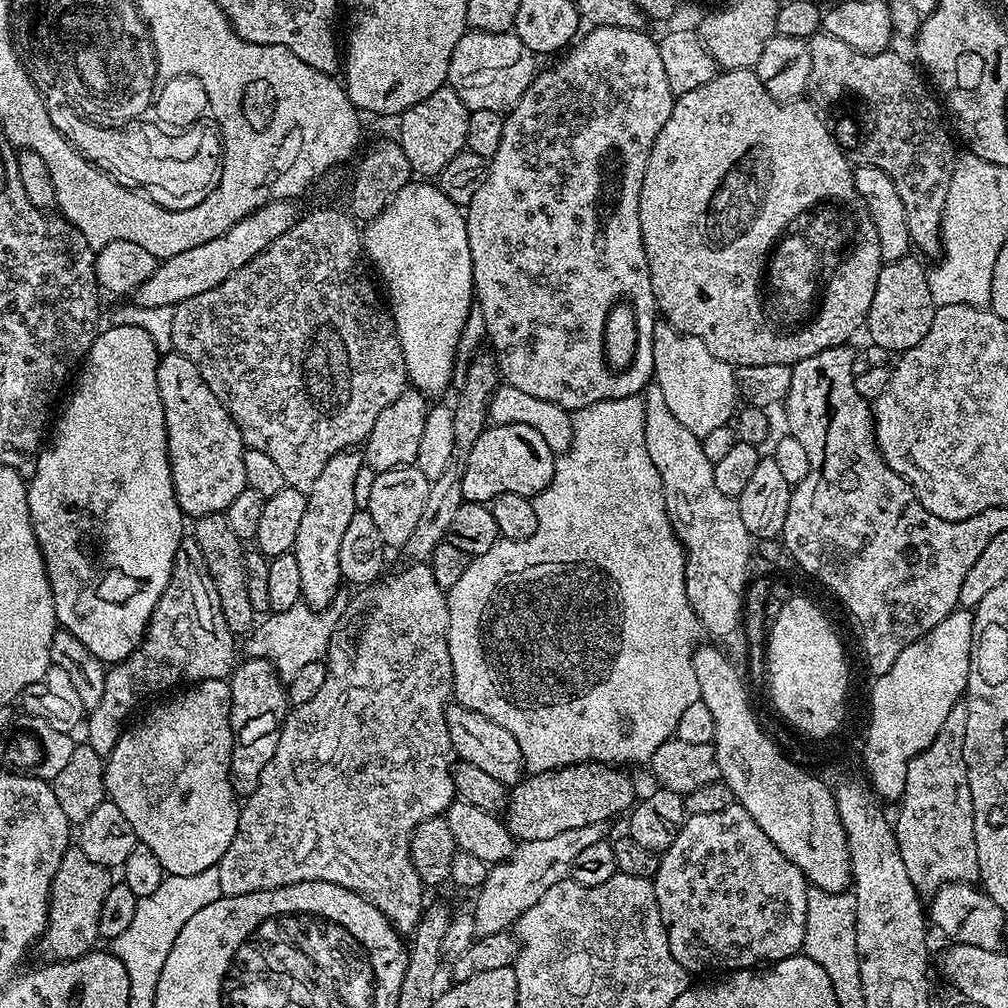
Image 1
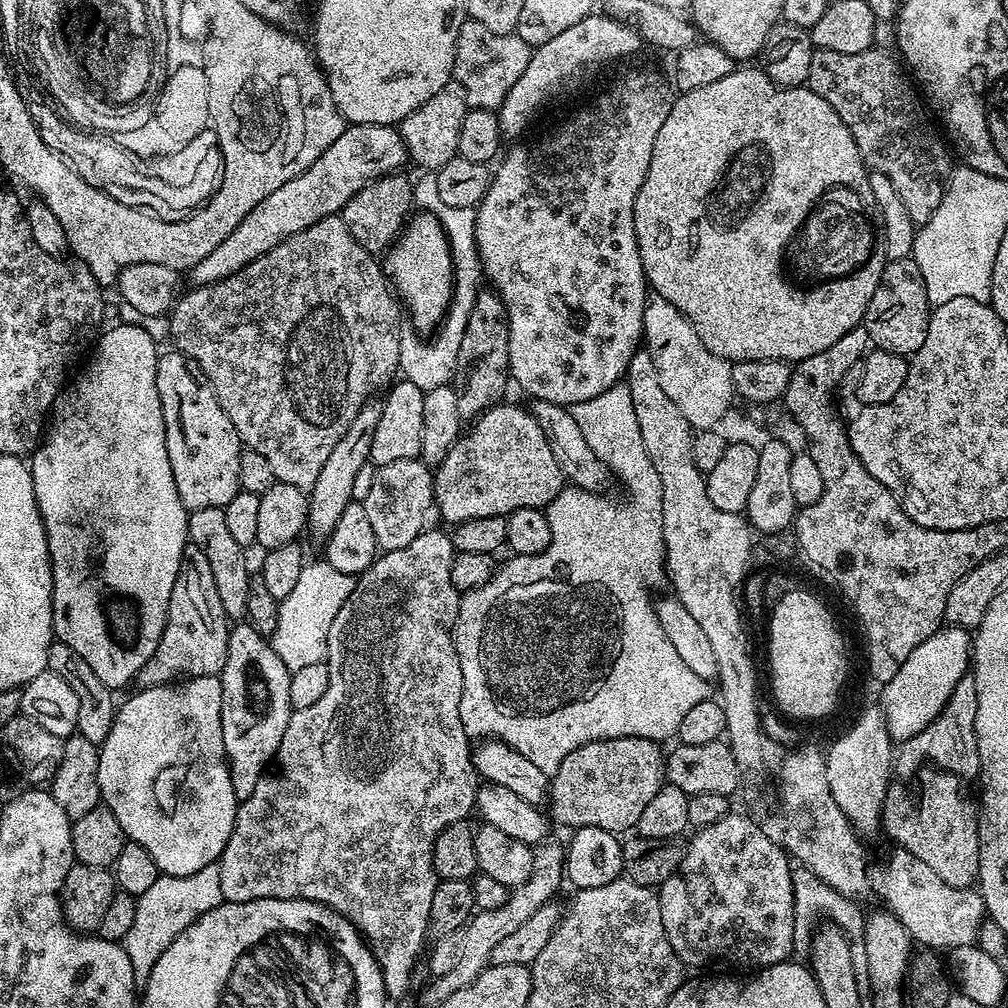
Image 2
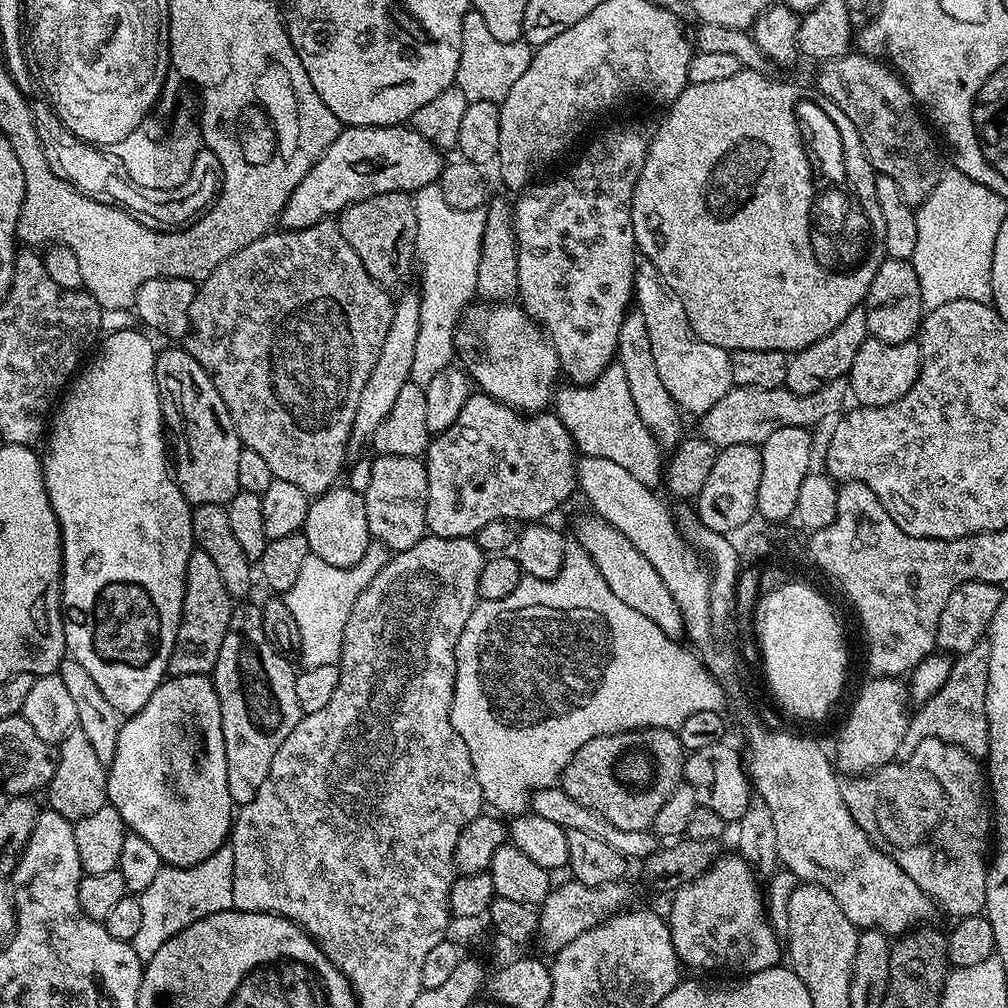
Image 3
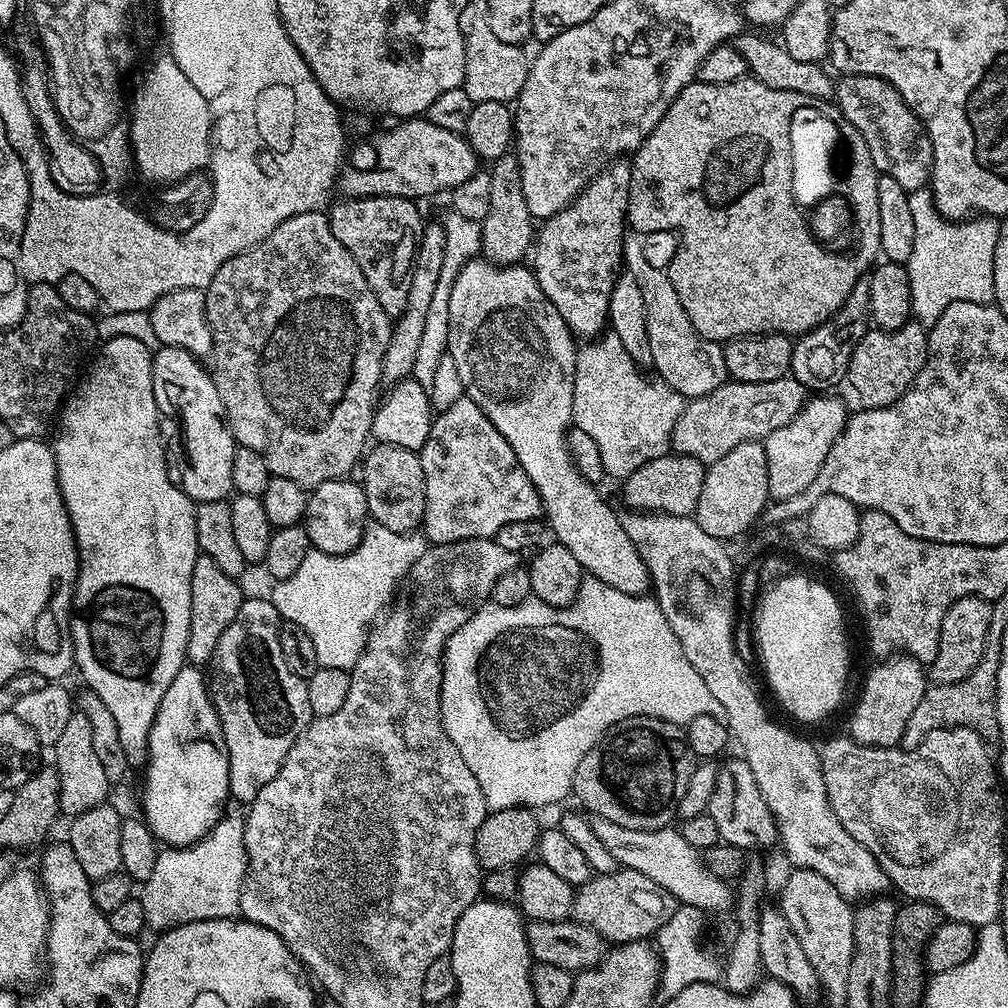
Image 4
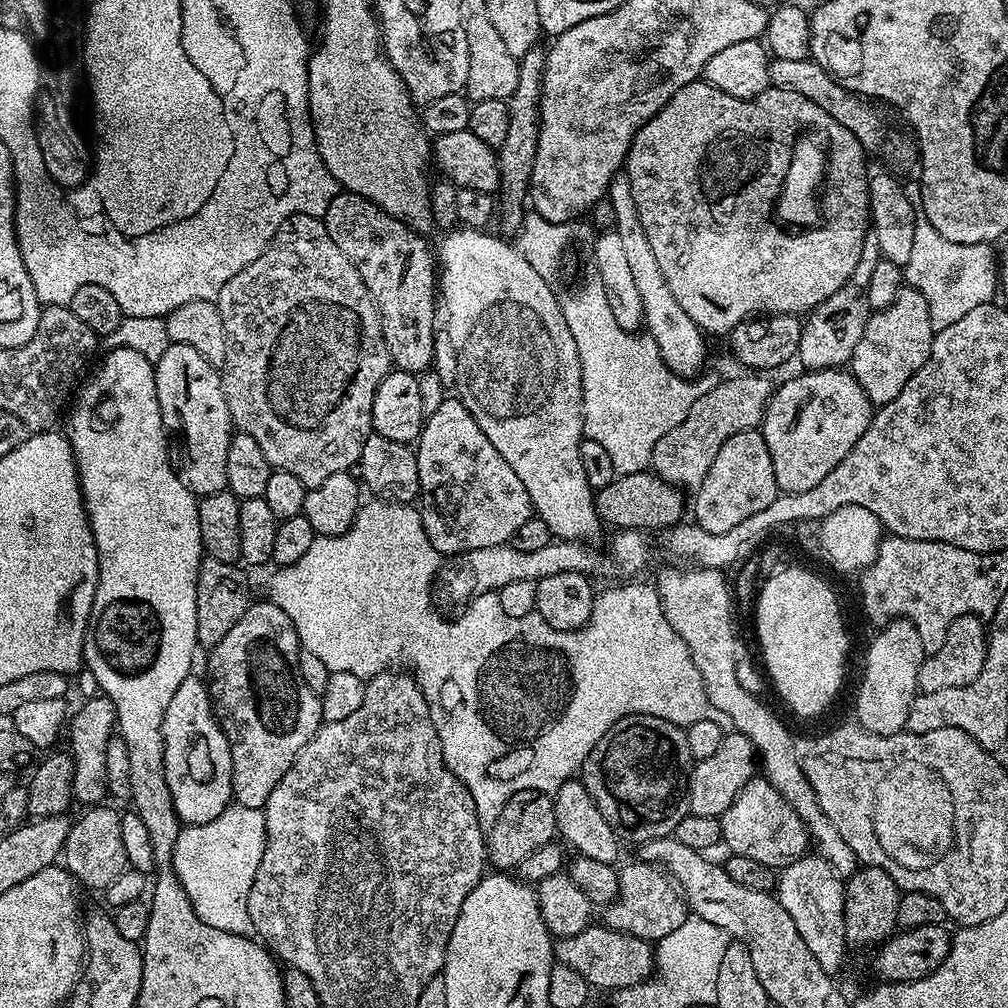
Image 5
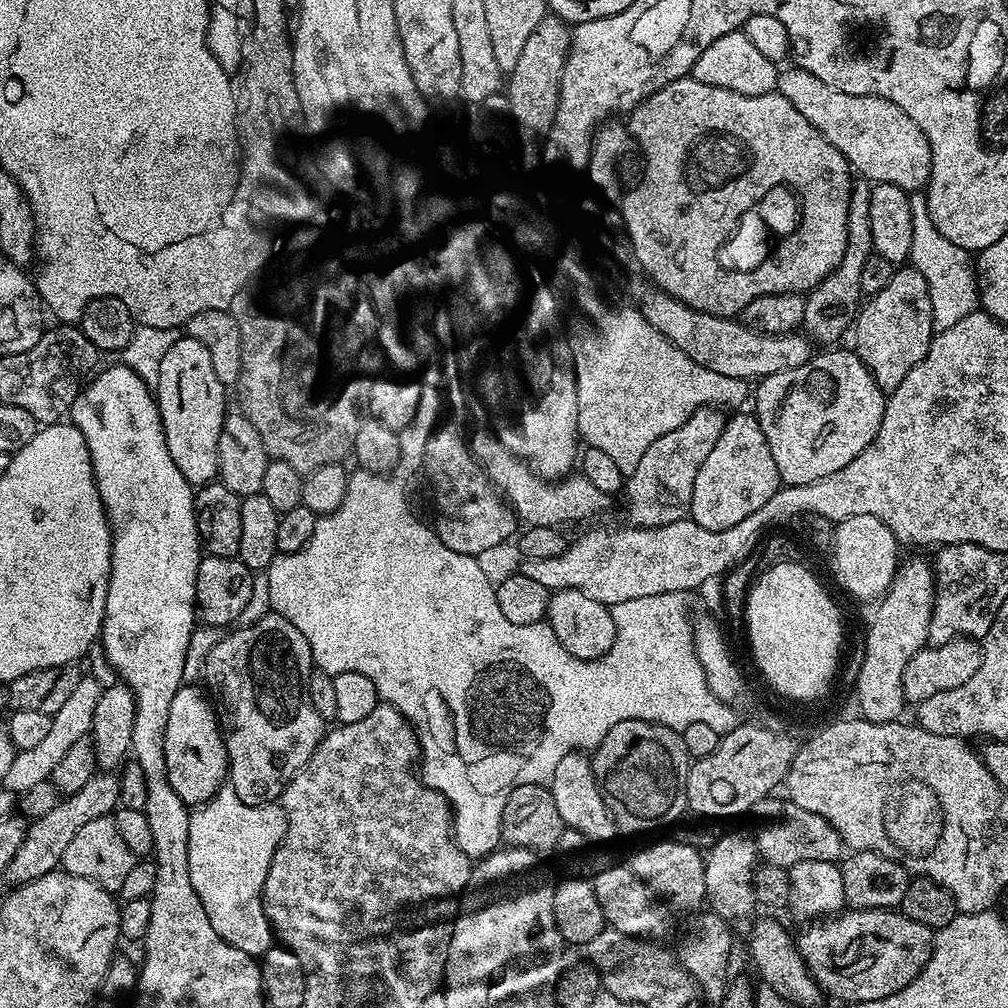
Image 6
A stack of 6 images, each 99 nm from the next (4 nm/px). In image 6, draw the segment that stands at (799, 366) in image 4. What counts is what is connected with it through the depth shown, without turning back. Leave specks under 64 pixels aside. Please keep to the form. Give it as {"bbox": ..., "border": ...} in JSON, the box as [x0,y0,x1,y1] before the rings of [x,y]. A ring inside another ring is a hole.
{"bbox":[802,182,872,346],"border":[[[864,182],[853,183],[850,194],[850,210],[848,211],[848,238],[846,240],[846,254],[842,262],[827,276],[826,279],[813,288],[806,296],[806,318],[802,325],[803,331],[817,345],[836,346],[844,335],[849,335],[856,319],[856,313],[862,303],[860,283],[862,270],[866,270],[866,258],[870,258],[872,239],[870,238],[870,194],[871,187]]]}

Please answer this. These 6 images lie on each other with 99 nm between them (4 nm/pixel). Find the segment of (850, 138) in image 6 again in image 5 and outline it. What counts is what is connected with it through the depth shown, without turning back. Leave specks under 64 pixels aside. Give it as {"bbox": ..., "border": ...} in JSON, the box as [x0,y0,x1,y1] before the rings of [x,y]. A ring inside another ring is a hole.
{"bbox":[769,58,884,150],"border":[[[811,58],[802,59],[778,59],[770,62],[771,78],[769,83],[778,89],[793,90],[796,94],[802,94],[814,102],[816,106],[822,107],[836,122],[840,122],[852,134],[862,142],[866,150],[873,150],[884,140],[884,124],[881,116],[874,108],[875,105],[868,103],[863,97],[846,90],[833,76],[821,66],[819,61]]]}

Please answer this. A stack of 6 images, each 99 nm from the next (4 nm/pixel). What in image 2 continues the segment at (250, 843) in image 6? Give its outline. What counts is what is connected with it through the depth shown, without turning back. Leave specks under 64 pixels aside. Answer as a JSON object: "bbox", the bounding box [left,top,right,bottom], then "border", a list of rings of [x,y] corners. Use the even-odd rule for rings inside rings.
{"bbox":[123,863,225,986],"border":[[[219,863],[202,866],[202,870],[187,874],[161,874],[136,901],[134,922],[123,940],[126,954],[130,958],[130,966],[134,966],[134,978],[137,985],[143,986],[150,978],[150,970],[154,970],[154,962],[190,926],[190,922],[197,920],[206,910],[214,910],[225,903],[222,894],[222,874]]]}

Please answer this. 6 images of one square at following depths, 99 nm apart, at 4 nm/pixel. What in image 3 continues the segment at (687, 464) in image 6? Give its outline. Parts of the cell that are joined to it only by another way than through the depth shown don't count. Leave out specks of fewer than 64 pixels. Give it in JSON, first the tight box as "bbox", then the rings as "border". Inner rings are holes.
{"bbox":[699,376,851,448],"border":[[[839,376],[828,380],[818,390],[809,395],[796,395],[786,386],[774,390],[762,390],[761,387],[733,387],[726,397],[710,406],[699,417],[699,435],[707,439],[717,448],[726,445],[764,443],[777,430],[786,429],[787,426],[799,428],[814,428],[814,425],[826,418],[837,417],[844,409],[845,402],[849,401],[851,384],[847,376]]]}

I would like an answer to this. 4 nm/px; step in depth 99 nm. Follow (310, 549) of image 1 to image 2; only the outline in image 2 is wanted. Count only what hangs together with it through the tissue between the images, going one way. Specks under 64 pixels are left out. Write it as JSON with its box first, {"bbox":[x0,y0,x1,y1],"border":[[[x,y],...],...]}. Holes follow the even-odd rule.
{"bbox":[306,398,382,542],"border":[[[373,398],[360,407],[346,434],[338,438],[334,450],[330,450],[330,458],[326,458],[326,463],[322,466],[322,471],[318,474],[308,498],[306,532],[309,537],[312,535],[314,539],[320,540],[319,542],[327,541],[334,526],[338,526],[338,518],[342,518],[342,510],[346,510],[346,506],[353,503],[354,481],[358,470],[362,470],[362,466],[370,463],[370,442],[374,438],[378,418],[382,418],[382,403],[379,399]]]}

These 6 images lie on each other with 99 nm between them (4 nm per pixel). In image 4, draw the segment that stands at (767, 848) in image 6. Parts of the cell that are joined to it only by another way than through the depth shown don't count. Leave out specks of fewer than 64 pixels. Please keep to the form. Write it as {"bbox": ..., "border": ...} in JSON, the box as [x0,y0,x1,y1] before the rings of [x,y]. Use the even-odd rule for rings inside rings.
{"bbox":[708,758,778,850],"border":[[[743,758],[735,759],[725,759],[725,764],[719,765],[714,782],[714,794],[710,794],[708,803],[708,816],[714,818],[723,843],[733,844],[735,848],[745,850],[768,848],[771,844],[775,845],[778,840],[776,820],[772,817],[770,806],[766,806],[766,798],[762,798],[762,790],[758,790],[758,782],[754,782],[750,766],[746,766]]]}

